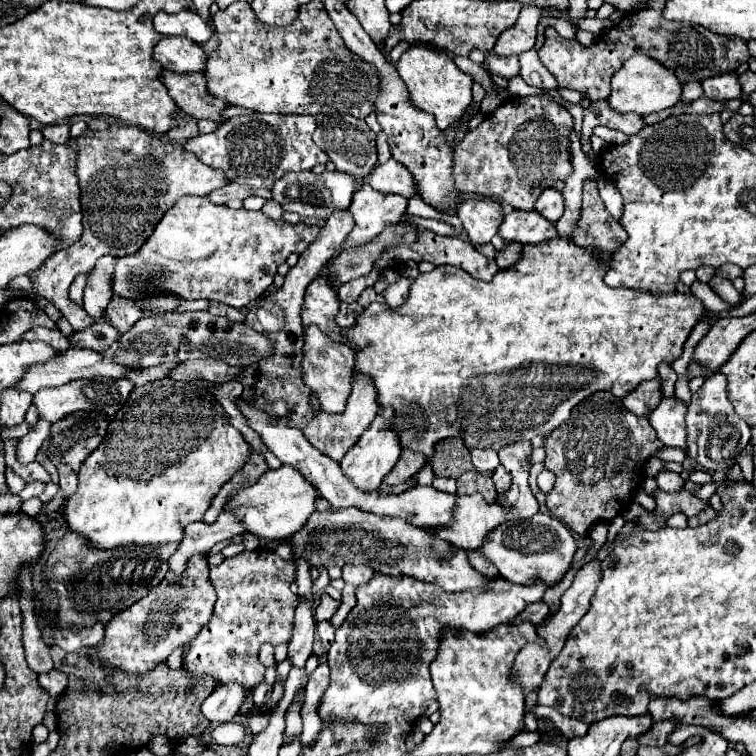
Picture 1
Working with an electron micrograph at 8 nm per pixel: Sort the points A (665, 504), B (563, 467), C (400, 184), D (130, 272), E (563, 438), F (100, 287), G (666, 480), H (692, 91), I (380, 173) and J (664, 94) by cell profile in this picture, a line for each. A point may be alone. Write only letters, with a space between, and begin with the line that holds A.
A
B E
C I
D
F
G
H
J

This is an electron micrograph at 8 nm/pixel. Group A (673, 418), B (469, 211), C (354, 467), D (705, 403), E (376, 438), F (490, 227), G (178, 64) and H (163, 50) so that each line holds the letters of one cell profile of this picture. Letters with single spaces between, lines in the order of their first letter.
A
B F
C E
D
G H

